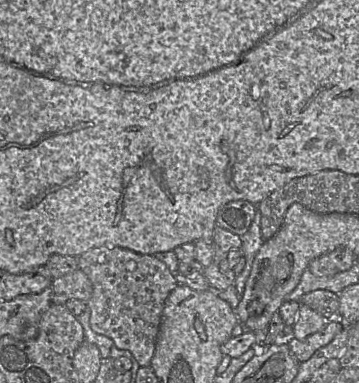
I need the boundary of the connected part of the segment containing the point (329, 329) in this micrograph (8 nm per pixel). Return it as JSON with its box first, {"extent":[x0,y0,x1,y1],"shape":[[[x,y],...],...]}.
{"extent":[288,319,343,363],"shape":[[[330,319],[322,329],[309,335],[304,340],[291,338],[288,341],[289,349],[297,361],[302,363],[311,358],[316,350],[330,343],[343,328],[341,319]]]}

